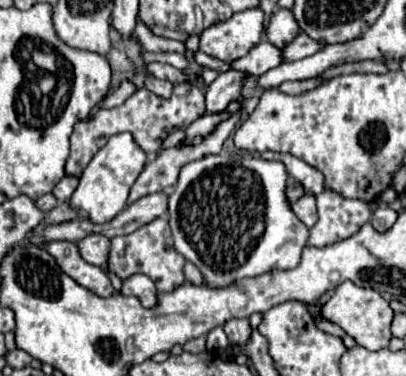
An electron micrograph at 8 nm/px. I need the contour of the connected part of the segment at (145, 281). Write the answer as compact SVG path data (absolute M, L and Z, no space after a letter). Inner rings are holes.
M145 274L129 276L123 280L123 286L121 286L123 296L137 296L141 300L141 304L145 304L145 308L151 308L153 304L157 304L155 292L157 292L157 288L155 288L153 280Z

